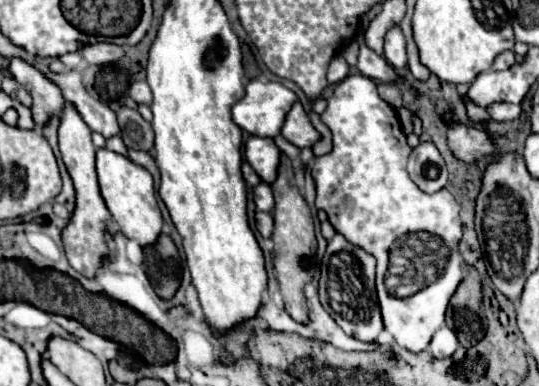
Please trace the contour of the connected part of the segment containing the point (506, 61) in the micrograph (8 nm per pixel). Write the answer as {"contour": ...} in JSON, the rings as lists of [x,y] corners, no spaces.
{"contour":[[[503,52],[495,58],[493,62],[493,70],[507,70],[515,64],[515,52]]]}

